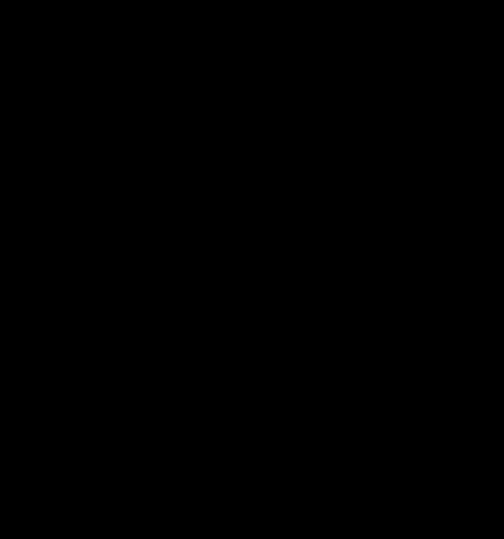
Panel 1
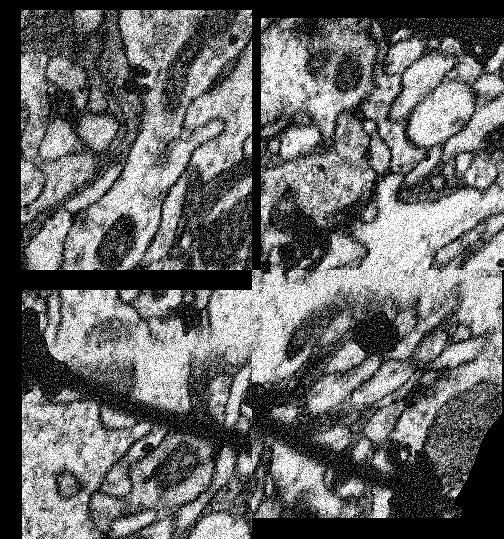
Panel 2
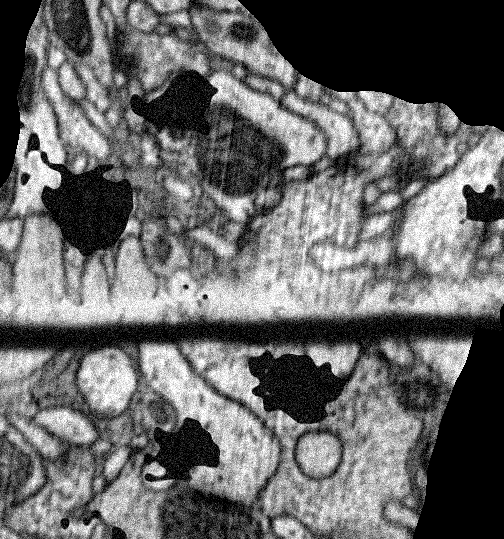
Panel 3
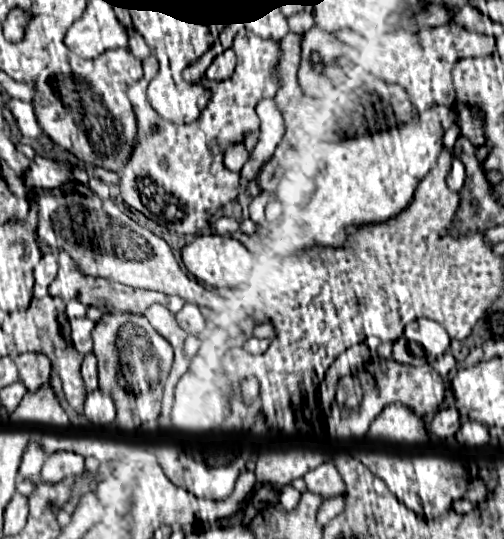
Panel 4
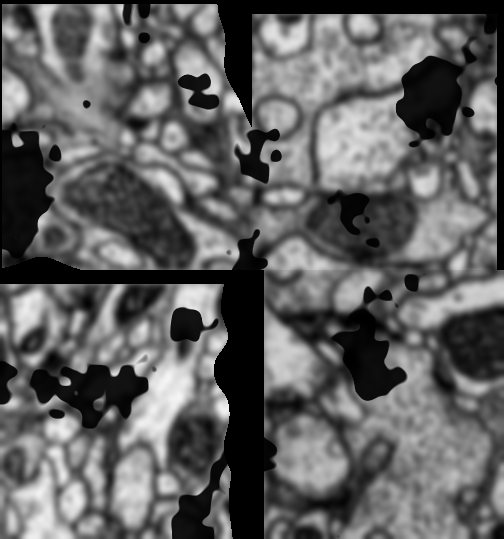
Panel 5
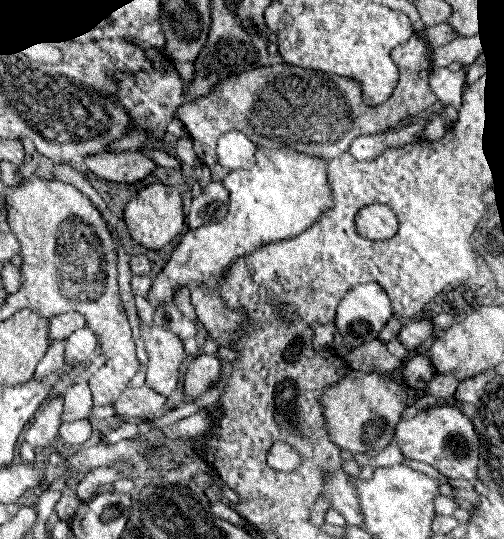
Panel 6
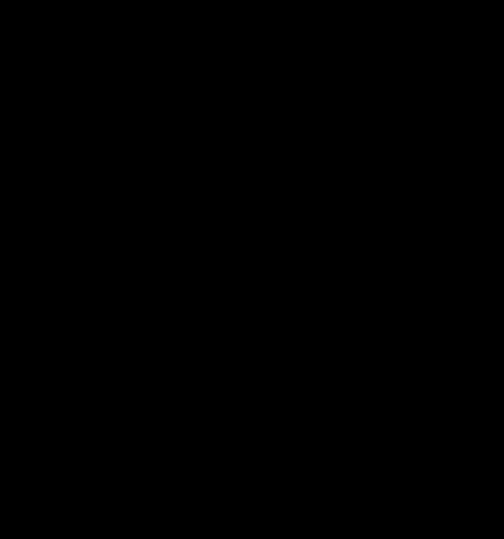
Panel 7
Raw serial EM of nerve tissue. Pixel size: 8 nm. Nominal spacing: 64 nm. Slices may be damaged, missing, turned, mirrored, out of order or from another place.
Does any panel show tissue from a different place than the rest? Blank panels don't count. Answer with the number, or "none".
2

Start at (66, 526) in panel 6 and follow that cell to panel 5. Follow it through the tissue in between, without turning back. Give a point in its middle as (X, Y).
(77, 318)

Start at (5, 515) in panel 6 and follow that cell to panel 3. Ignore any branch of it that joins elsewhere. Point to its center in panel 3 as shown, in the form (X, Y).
(73, 87)

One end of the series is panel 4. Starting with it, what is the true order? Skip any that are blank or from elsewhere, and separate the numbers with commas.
4, 5, 3, 6

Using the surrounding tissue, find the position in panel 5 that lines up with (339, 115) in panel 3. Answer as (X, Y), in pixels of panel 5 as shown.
(388, 277)

